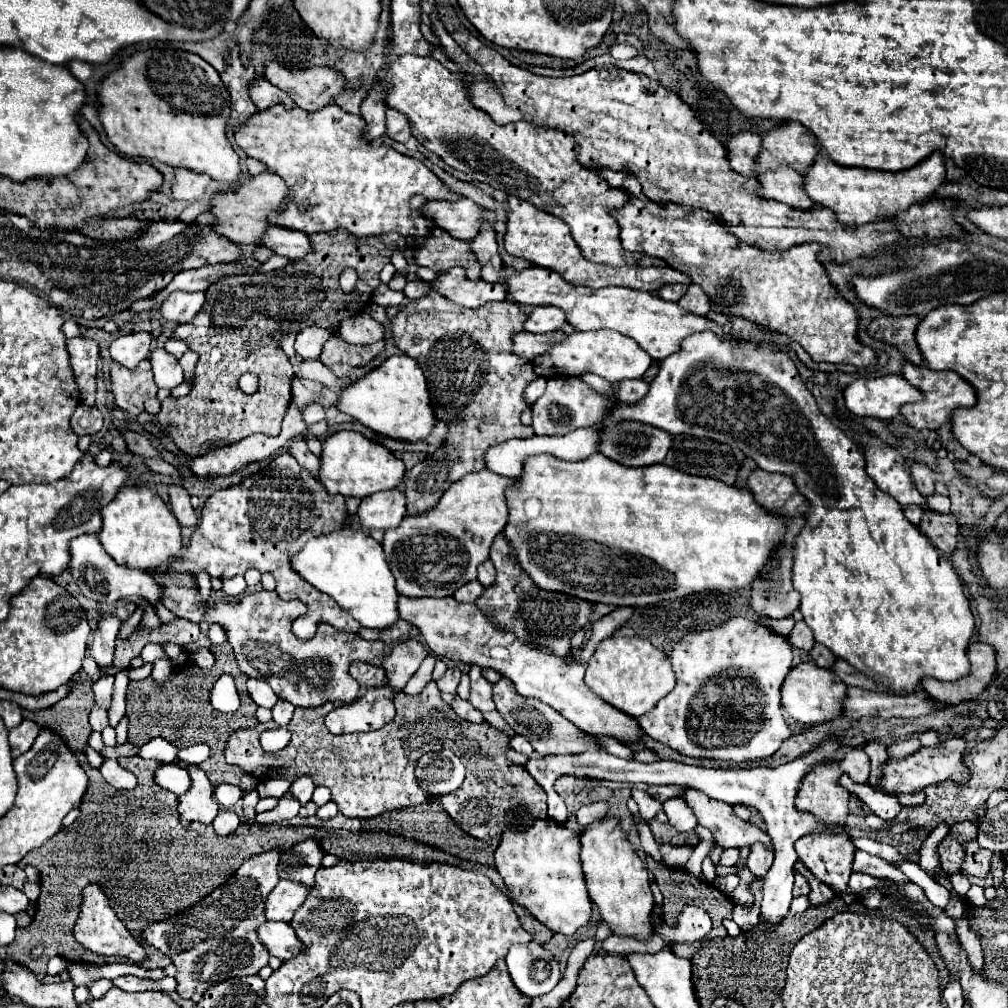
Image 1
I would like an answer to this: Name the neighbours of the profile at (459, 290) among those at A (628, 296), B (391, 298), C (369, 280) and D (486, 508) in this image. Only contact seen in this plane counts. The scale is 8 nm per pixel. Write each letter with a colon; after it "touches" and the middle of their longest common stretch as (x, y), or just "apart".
A: touches (505, 288)
B: apart
C: apart
D: apart

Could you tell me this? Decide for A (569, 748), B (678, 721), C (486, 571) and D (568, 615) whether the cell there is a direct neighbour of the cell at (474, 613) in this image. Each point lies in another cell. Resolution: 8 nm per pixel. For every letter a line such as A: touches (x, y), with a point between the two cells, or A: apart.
A: touches (548, 705)
B: touches (639, 725)
C: apart
D: touches (516, 635)

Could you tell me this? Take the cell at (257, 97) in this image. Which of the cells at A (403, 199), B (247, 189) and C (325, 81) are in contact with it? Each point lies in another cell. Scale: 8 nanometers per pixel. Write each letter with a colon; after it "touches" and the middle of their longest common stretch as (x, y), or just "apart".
A: touches (276, 104)
B: apart
C: touches (280, 90)

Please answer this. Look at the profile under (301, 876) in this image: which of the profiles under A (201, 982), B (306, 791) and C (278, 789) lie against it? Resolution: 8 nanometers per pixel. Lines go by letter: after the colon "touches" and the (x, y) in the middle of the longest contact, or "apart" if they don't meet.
A: touches (278, 865)
B: apart
C: apart

